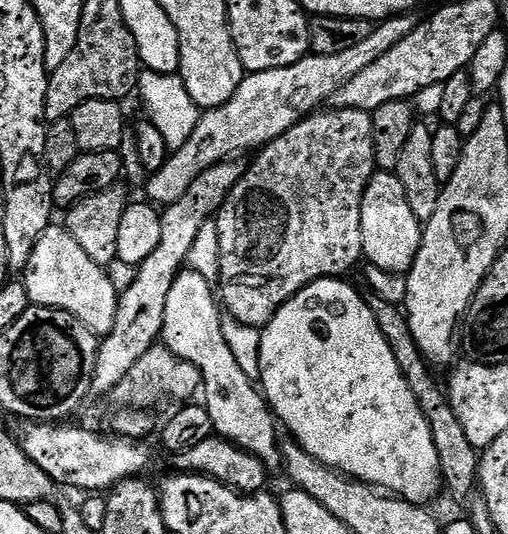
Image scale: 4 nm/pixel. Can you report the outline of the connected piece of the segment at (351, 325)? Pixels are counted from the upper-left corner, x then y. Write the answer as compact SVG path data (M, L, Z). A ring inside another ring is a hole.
M344 278L320 279L307 285L295 297L286 301L275 313L275 317L261 331L261 374L259 387L265 396L274 416L280 426L290 431L292 442L298 443L315 461L340 471L350 479L358 479L361 483L368 483L370 487L378 488L398 499L406 499L408 503L422 505L432 504L437 490L442 490L441 470L439 469L439 453L435 453L435 441L431 437L431 425L415 397L411 393L411 385L407 385L403 369L399 369L395 361L395 353L391 353L391 345L387 345L387 337L383 337L383 329L379 329L379 321L375 321L375 313L371 313L366 296L360 295L351 284L345 283Z

